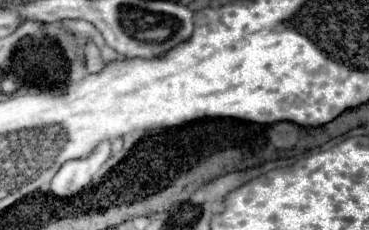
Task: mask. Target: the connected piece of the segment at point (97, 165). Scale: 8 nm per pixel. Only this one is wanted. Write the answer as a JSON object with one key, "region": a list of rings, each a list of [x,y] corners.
{"region":[[[123,138],[115,139],[114,142],[105,141],[102,145],[98,145],[94,155],[64,163],[52,179],[52,185],[50,185],[52,195],[60,199],[68,199],[90,188],[90,185],[94,185],[96,178],[97,181],[100,179],[102,167],[108,163],[108,159],[116,157],[116,153],[120,153],[122,147],[124,147]]]}

